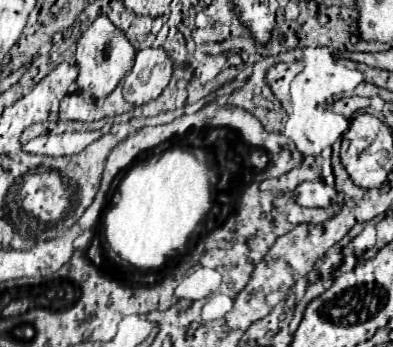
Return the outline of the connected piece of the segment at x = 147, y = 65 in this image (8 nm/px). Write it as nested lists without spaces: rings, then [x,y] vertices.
[[[162,47],[142,49],[136,55],[132,71],[124,77],[124,99],[132,105],[154,101],[168,87],[174,73],[174,63]]]

